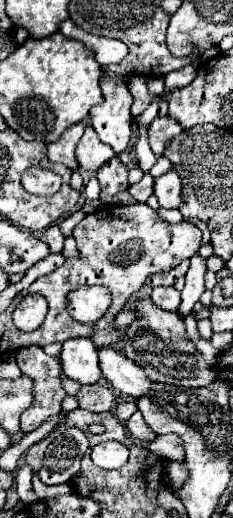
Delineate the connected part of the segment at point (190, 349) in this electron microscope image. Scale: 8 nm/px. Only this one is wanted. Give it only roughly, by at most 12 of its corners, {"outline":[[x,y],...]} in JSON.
{"outline":[[154,307],[126,329],[124,355],[150,381],[206,387],[216,371],[184,319]]}

